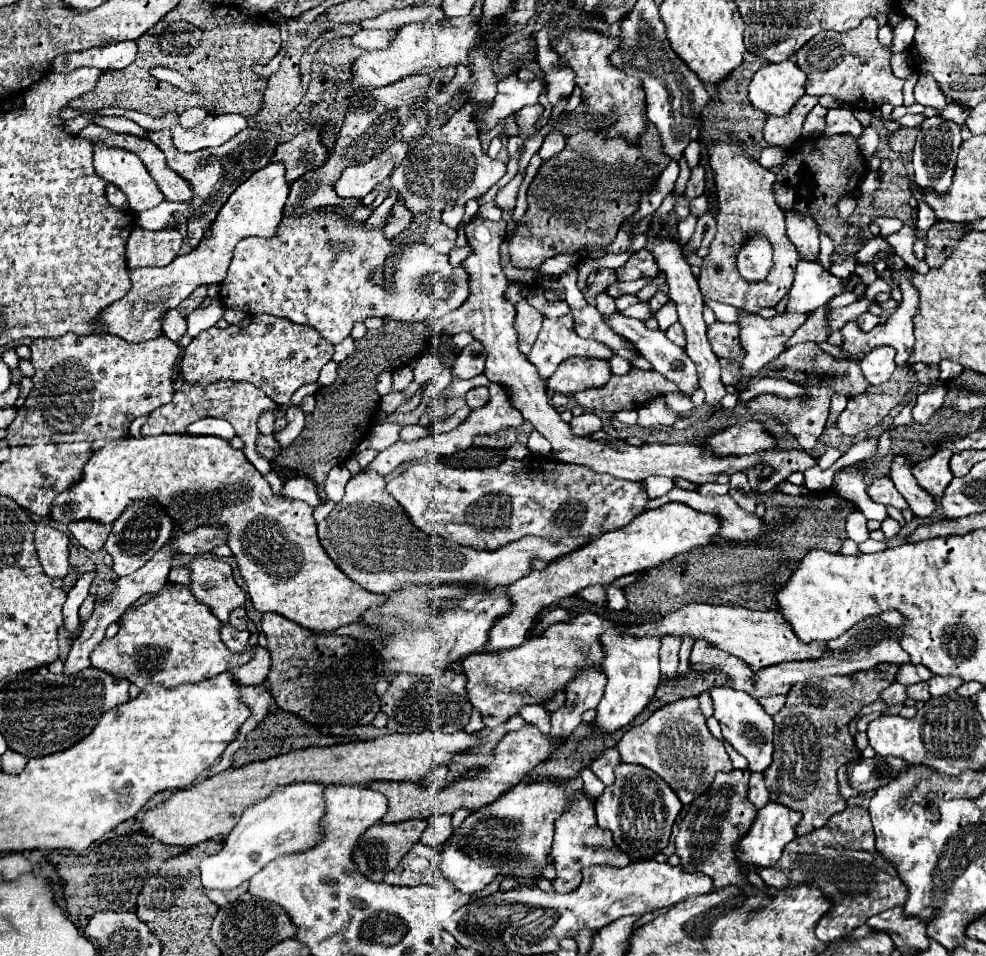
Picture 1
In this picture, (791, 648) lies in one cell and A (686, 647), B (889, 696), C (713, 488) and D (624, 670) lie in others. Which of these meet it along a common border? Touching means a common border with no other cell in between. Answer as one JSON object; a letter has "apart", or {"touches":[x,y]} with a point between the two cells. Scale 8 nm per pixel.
{"A":{"touches":[689,638]},"B":"apart","C":"apart","D":{"touches":[642,636]}}

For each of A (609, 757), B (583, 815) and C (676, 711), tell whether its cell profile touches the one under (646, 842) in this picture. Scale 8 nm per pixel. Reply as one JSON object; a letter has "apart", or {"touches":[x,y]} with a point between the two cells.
{"A":{"touches":[614,775]},"B":{"touches":[609,832]},"C":{"touches":[659,776]}}

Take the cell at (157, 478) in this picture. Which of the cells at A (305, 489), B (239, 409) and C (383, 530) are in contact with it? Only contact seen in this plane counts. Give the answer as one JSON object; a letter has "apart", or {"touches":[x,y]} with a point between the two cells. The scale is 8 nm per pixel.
{"A":{"touches":[297,500]},"B":{"touches":[252,464]},"C":{"touches":[346,574]}}

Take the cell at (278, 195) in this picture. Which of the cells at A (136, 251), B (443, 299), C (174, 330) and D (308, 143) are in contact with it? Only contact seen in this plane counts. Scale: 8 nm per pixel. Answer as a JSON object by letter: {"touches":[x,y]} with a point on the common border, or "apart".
{"A":{"touches":[153,266]},"B":{"touches":[246,238]},"C":{"touches":[163,317]},"D":{"touches":[284,170]}}

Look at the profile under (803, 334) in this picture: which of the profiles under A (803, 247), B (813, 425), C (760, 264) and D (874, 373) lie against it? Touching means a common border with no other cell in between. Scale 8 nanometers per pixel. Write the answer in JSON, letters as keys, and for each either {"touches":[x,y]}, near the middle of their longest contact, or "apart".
{"A":"apart","B":{"touches":[803,341]},"C":"apart","D":"apart"}

